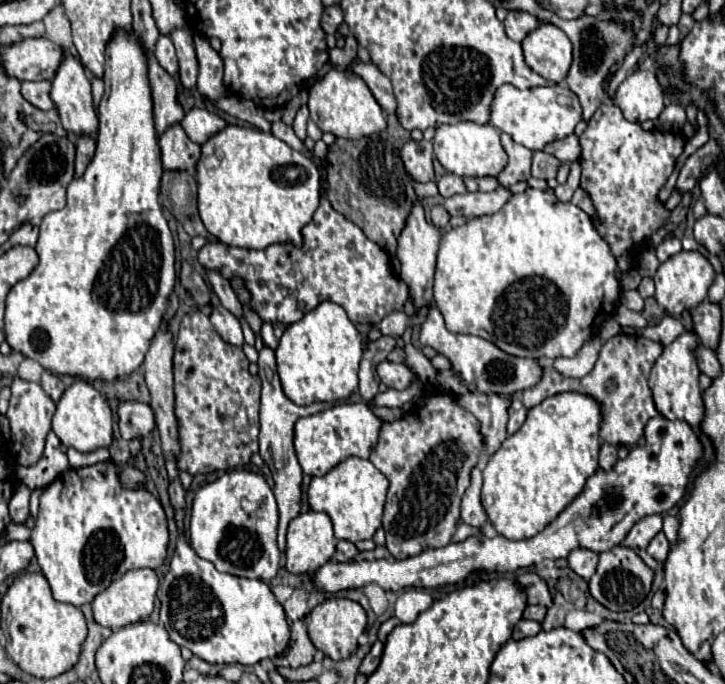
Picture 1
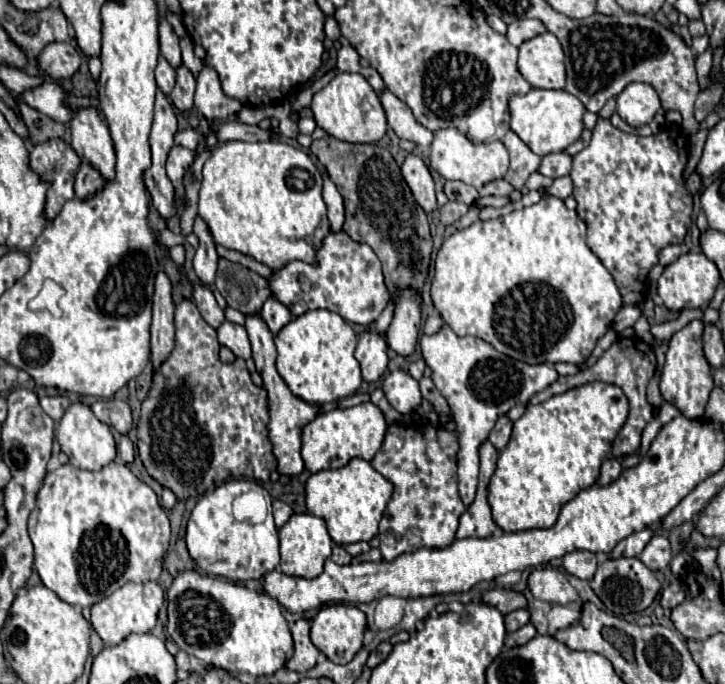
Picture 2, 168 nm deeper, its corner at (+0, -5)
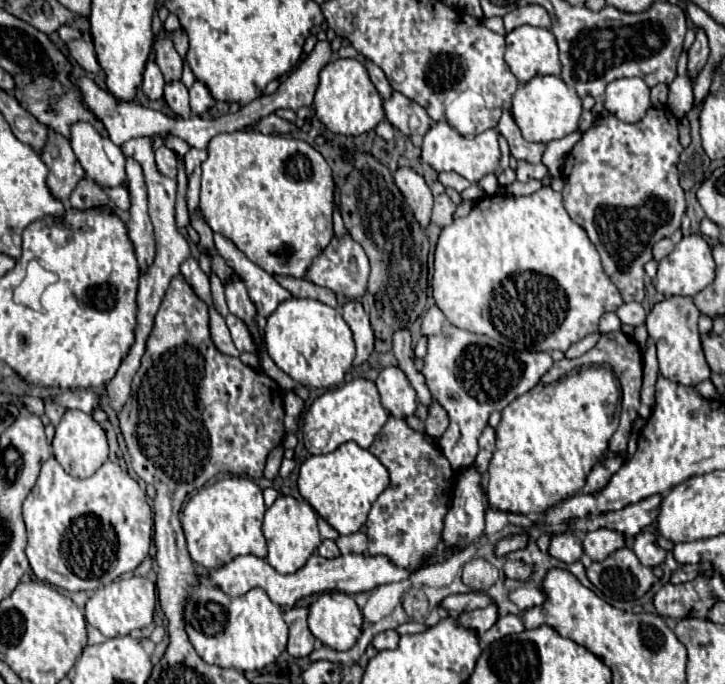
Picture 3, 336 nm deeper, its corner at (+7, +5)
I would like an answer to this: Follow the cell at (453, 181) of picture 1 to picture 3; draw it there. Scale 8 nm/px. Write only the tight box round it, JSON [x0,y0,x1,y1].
[439,171,471,193]

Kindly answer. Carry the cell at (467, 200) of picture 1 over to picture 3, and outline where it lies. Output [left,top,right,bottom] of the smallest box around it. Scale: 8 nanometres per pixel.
[431,193,455,227]

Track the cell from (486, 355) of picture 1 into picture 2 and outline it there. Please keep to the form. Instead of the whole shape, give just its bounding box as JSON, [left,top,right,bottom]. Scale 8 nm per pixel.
[420,325,558,507]

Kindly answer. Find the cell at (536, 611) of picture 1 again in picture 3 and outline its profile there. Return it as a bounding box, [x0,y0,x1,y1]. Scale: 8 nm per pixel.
[459,605,499,635]

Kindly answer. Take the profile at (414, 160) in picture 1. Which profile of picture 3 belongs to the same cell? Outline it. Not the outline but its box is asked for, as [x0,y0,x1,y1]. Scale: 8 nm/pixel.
[395,167,433,227]

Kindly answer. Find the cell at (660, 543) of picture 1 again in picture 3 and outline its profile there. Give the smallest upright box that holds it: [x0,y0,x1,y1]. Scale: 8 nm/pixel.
[633,531,665,567]

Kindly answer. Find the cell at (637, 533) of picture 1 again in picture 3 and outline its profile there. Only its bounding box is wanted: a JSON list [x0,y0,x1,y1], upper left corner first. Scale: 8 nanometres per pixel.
[583,529,625,561]

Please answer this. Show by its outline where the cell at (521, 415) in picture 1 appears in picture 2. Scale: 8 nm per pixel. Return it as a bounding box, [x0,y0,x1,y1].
[488,415,512,451]

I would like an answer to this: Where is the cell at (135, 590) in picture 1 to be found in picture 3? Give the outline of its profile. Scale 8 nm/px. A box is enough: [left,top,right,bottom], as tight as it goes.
[85,575,157,637]

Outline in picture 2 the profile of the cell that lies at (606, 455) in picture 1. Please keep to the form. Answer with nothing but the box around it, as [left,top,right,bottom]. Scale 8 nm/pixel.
[598,457,622,485]

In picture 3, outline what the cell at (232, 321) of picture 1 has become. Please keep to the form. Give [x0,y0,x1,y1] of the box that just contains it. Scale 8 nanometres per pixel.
[225,315,255,353]

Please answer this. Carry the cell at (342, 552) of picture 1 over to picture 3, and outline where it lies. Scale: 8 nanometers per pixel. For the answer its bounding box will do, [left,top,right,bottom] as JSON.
[319,539,339,559]

